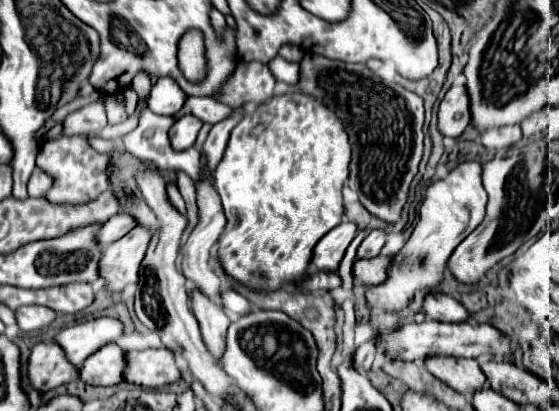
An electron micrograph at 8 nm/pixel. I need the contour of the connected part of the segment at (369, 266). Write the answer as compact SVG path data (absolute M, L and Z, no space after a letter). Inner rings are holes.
M375 256L367 260L355 260L353 278L363 282L365 286L377 286L385 282L389 266L393 266L395 256Z

